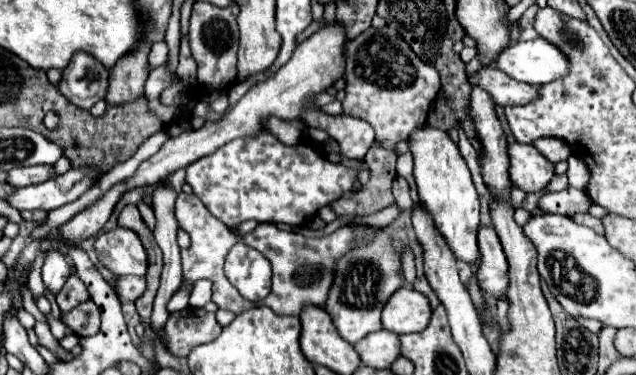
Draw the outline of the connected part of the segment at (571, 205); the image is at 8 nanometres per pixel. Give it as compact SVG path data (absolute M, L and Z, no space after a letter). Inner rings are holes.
M568 186L562 192L544 194L538 204L542 210L552 212L552 214L574 216L578 213L587 213L592 201L585 190L576 190L576 188Z

